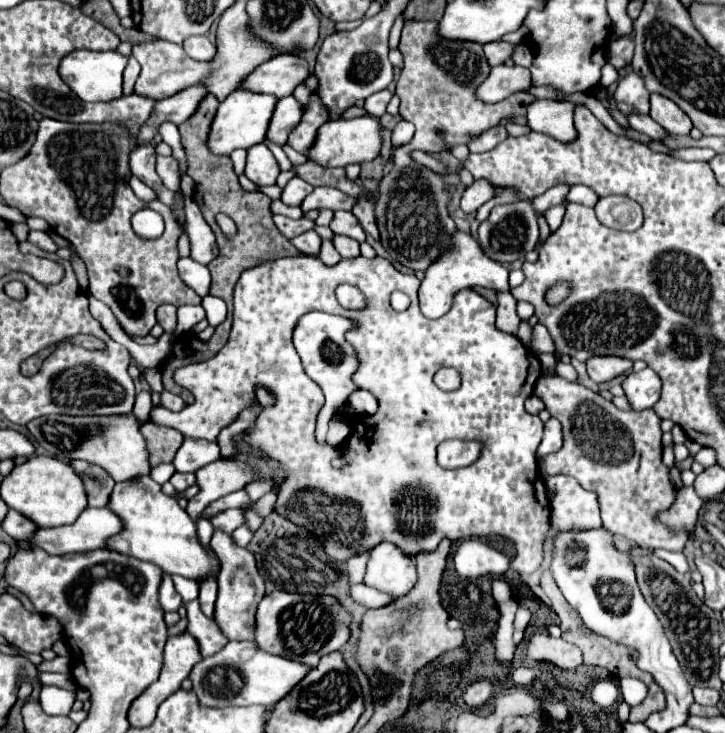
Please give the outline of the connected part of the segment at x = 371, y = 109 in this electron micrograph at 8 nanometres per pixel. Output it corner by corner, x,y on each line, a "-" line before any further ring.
387,89
377,91
377,93
373,93
373,95
369,95
369,97
365,99
365,111
367,111
371,117
377,117
377,119
379,119
379,117
385,115
385,109
387,109
389,99
391,99
391,93
389,93

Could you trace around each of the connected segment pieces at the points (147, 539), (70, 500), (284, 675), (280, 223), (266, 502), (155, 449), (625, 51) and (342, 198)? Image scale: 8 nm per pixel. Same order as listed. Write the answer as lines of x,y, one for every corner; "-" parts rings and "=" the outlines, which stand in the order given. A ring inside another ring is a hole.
135,477
135,481
129,481
121,491
115,487
107,507
123,521
123,529
115,537
109,537
105,549
149,561
163,573
181,575
195,581
219,571
217,557
203,549
197,541
195,521
191,521
179,501
165,495
161,485
157,485
151,477
=
33,455
23,465
13,467
13,471
1,483
1,499
9,509
19,511
40,528
75,523
75,519
87,507
85,489
79,475
67,463
43,455
-
47,499
53,501
53,505
47,505
=
229,641
221,651
201,659
189,679
193,693
203,707
231,707
231,705
273,705
297,685
311,667
261,651
253,641
=
275,215
273,216
273,221
278,230
288,239
292,239
305,231
311,230
315,226
315,222
306,217
294,220
282,215
=
270,491
262,496
261,499
252,503
252,507
257,507
256,509
246,509
246,511
253,510
261,517
266,517
272,513
276,500
277,494
274,491
=
143,425
141,433
147,441
147,451
149,451
149,463
159,465
159,463
171,463
177,449
183,443
183,435
177,433
175,429
161,427
161,425
=
633,35
629,37
623,37
619,41
611,41
609,43
609,57
607,61
611,65
615,65
617,69
623,69
623,67
629,67
631,63
631,57
633,57
=
317,187
313,189
313,193
301,203
303,213
311,211
311,209
331,209
331,211
351,211
355,207
355,203
359,203
357,197
345,195
339,189
333,187

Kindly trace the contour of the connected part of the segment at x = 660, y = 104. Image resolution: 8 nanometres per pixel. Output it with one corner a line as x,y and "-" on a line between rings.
651,93
651,117
673,135
689,135
691,119
667,97

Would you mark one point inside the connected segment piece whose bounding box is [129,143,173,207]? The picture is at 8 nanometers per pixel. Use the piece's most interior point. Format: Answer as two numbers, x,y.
142,161

